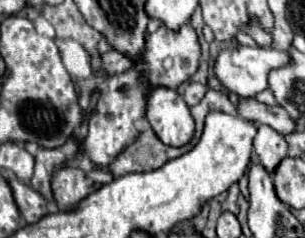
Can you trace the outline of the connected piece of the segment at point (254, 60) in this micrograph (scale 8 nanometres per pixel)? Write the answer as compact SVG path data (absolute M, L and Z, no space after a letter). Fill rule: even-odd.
M235 45L235 47L219 51L219 55L215 59L215 65L213 65L213 73L215 73L215 77L221 81L221 85L227 91L237 93L239 97L253 97L259 91L267 89L267 75L269 75L269 71L277 69L277 67L283 67L285 63L289 63L289 55L285 51Z

